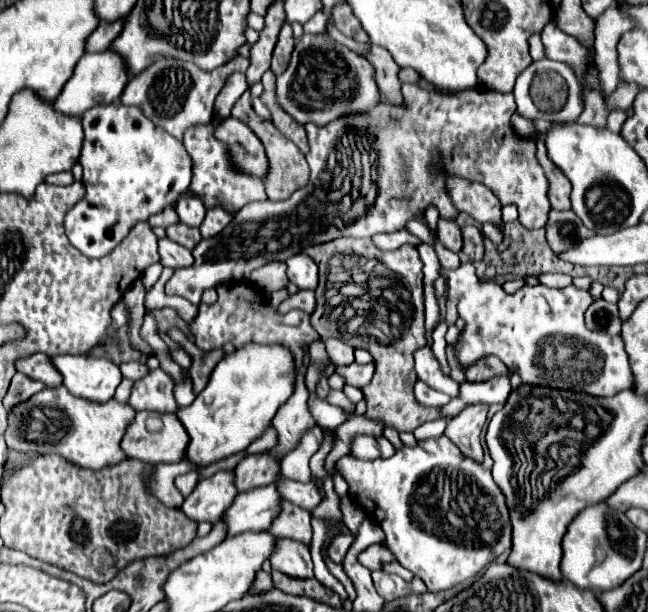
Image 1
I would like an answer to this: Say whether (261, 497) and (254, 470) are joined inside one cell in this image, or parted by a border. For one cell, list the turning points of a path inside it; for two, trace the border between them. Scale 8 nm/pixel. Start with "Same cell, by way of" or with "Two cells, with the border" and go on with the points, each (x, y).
Two cells, with the border (239, 493), (249, 492), (250, 490), (261, 488), (262, 486), (267, 486), (268, 484), (275, 483)

